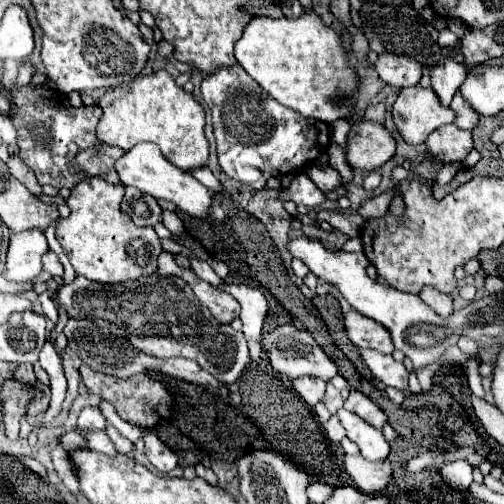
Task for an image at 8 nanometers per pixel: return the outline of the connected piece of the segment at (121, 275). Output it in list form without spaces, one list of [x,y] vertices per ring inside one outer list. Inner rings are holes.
[[[100,177],[84,179],[72,189],[72,195],[68,197],[70,215],[58,219],[56,239],[68,255],[76,275],[84,275],[98,283],[122,283],[156,271],[158,255],[162,253],[160,239],[152,227],[136,227],[128,215],[122,213],[122,197],[122,183],[112,185]]]

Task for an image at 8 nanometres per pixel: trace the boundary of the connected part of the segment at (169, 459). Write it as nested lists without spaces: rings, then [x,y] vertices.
[[[144,431],[146,441],[146,457],[160,473],[170,473],[178,465],[178,457],[156,437],[154,431]]]

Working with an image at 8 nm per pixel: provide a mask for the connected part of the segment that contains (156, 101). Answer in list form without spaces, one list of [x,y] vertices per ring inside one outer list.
[[[160,69],[152,75],[136,77],[130,85],[108,89],[98,105],[102,107],[102,119],[96,127],[100,141],[124,151],[132,149],[136,143],[152,141],[158,143],[170,163],[184,171],[206,165],[208,139],[204,137],[204,109],[192,93],[176,85],[168,71]]]

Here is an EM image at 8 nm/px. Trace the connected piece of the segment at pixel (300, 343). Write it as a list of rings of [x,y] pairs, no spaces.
[[[282,325],[282,327],[276,327],[268,335],[264,333],[264,341],[268,343],[268,355],[270,355],[272,367],[288,377],[296,379],[302,375],[312,375],[312,377],[330,381],[332,377],[338,375],[338,365],[322,351],[322,347],[312,339],[312,335],[308,331],[298,331],[294,325]]]

